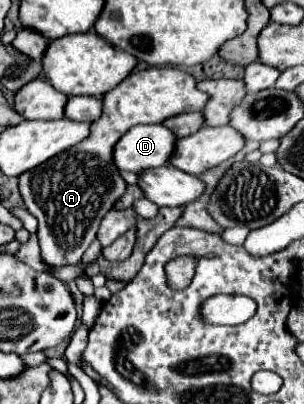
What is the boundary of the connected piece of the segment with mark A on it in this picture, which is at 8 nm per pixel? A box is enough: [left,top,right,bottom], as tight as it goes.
[19,67,209,267]

